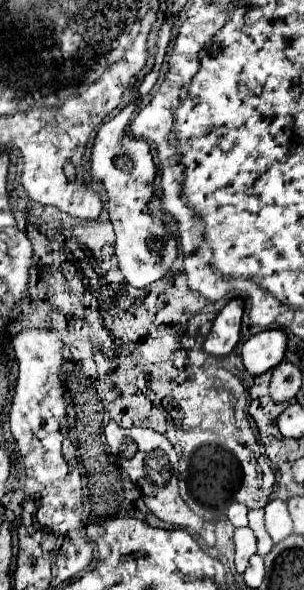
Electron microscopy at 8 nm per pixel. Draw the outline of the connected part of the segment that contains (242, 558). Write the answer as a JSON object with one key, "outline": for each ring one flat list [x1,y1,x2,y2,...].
{"outline":[[241,527,241,529,235,529,235,547,237,547,237,553,235,553,235,567,239,573,243,573,247,569,247,563,249,563,249,557,257,551,257,539,253,535,253,531,249,527]]}

